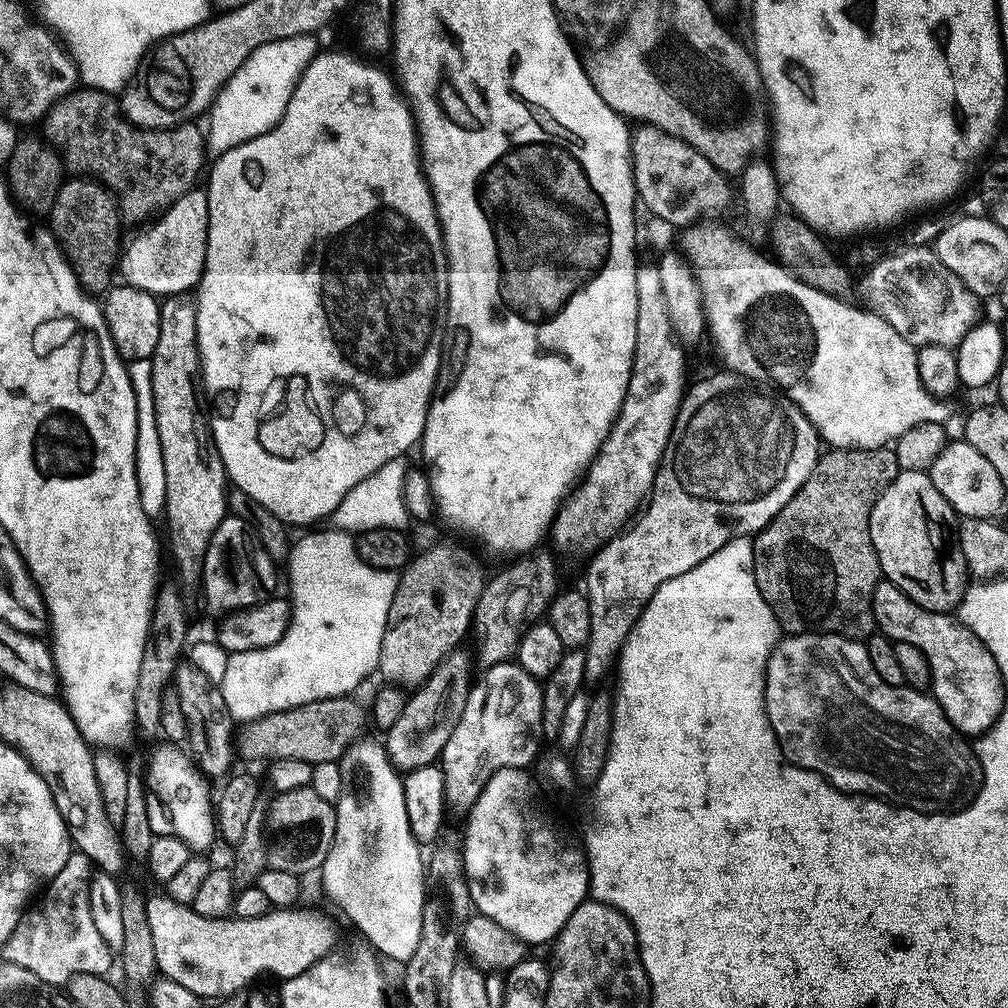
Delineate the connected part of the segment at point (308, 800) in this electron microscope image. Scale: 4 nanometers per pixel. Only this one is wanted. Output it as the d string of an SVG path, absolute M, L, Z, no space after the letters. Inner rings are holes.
M311 786L282 792L271 797L272 805L262 816L264 841L264 863L274 871L307 877L307 872L315 873L322 865L330 846L334 842L336 810L326 798L318 798Z

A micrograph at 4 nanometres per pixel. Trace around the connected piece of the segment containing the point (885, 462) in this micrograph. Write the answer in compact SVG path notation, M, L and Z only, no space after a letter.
M891 447L832 448L825 451L817 459L810 478L806 478L806 482L802 482L802 486L796 491L794 498L790 498L790 502L786 502L786 506L782 506L782 510L778 510L778 514L761 532L755 533L752 540L752 573L754 574L754 582L758 586L762 598L775 614L777 625L785 633L835 632L837 636L867 638L877 631L876 622L872 618L872 595L877 584L881 583L882 573L878 562L878 554L874 550L874 542L870 538L870 514L874 510L874 502L878 502L882 490L886 490L886 486L890 486L890 482L894 482L894 478L899 472L900 467L896 461L896 454Z

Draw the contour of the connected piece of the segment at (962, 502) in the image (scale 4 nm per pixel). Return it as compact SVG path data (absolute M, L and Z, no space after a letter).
M964 439L949 442L942 454L934 462L930 470L934 486L938 486L938 494L950 502L950 506L957 514L964 518L992 518L995 512L1004 504L1006 490L1002 486L1002 478L974 446L970 446Z

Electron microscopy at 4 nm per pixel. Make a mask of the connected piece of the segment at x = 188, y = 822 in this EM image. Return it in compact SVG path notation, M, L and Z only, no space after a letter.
M164 742L161 748L156 748L152 752L152 757L146 760L146 788L150 795L147 797L147 806L151 811L156 812L156 824L161 830L170 827L171 835L175 836L181 844L185 844L193 853L204 854L213 847L214 840L214 800L208 796L208 788L204 785L205 777L195 759L187 751L179 752L179 747L171 743Z

